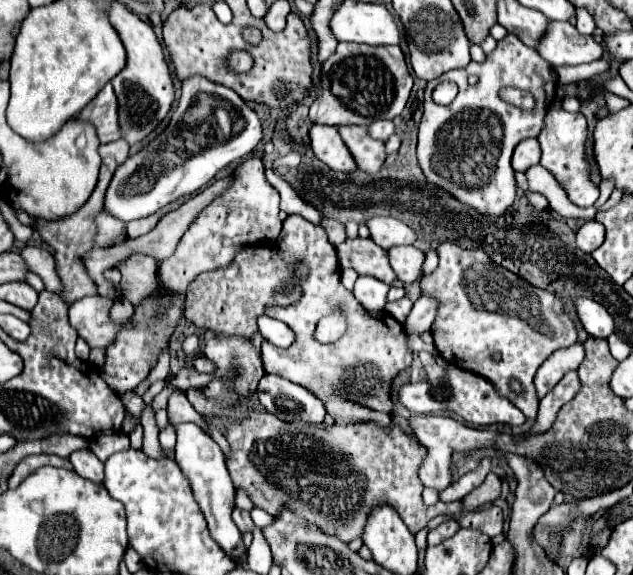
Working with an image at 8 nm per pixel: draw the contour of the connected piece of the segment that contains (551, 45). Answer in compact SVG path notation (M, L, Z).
M550 21L536 51L552 67L592 63L604 53L600 43L592 41L590 35L580 35L570 21Z

